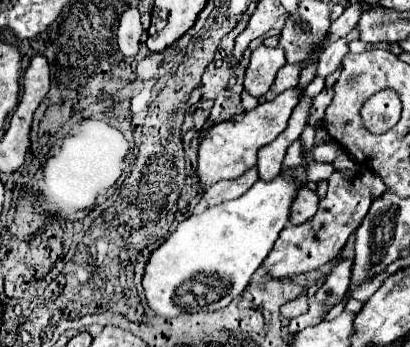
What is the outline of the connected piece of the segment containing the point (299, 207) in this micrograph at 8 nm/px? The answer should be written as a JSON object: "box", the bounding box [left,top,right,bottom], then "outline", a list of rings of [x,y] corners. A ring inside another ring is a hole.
{"box":[289,185,319,225],"outline":[[[305,185],[297,187],[297,199],[293,199],[293,207],[289,211],[289,223],[299,225],[311,219],[313,213],[317,211],[317,203],[319,203],[319,197],[315,195],[315,191],[307,189]]]}

